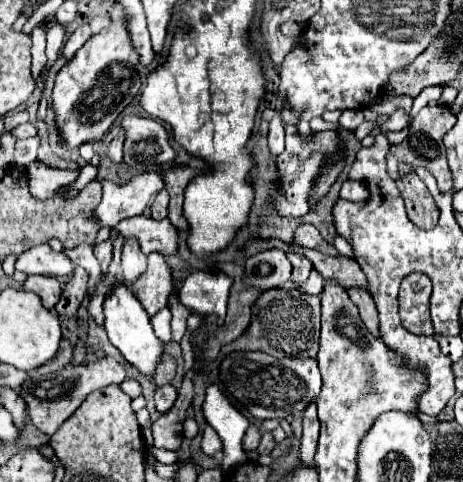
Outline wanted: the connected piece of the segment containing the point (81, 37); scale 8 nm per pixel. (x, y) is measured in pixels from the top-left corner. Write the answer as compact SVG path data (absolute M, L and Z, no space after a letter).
M81 26L81 28L77 28L77 30L69 36L67 44L63 46L63 56L65 56L67 60L71 60L71 58L75 56L75 52L77 52L89 38L91 38L91 30L89 30L89 26Z

